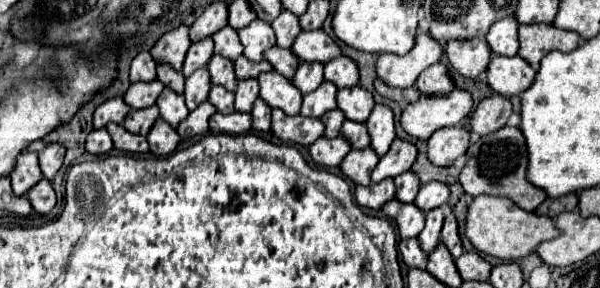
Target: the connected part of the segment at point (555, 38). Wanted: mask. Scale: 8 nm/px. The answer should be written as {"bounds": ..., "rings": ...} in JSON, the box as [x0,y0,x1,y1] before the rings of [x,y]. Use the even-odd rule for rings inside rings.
{"bounds":[518,23,582,67],"rings":[[[550,23],[520,25],[518,37],[520,37],[518,55],[532,63],[532,67],[538,67],[540,59],[554,49],[568,53],[582,43],[582,37],[576,31],[562,31]]]}

